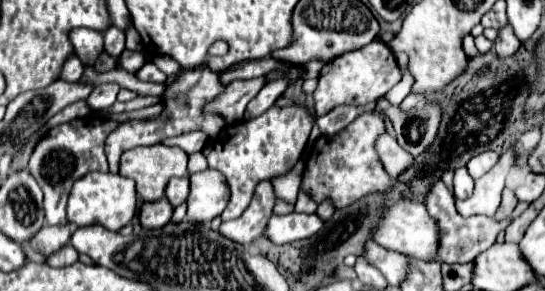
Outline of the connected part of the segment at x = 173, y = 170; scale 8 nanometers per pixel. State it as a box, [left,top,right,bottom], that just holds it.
[120,145,188,201]

